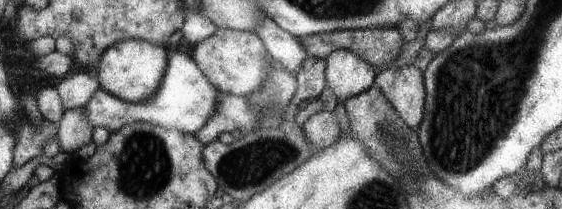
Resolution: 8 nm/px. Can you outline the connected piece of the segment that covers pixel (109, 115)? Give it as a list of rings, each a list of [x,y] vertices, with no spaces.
[[[167,49],[167,65],[156,93],[151,92],[140,103],[131,103],[99,88],[84,103],[84,114],[92,126],[106,127],[109,132],[119,131],[131,122],[147,122],[163,129],[193,134],[215,113],[218,89],[205,77],[193,57],[181,50]]]

